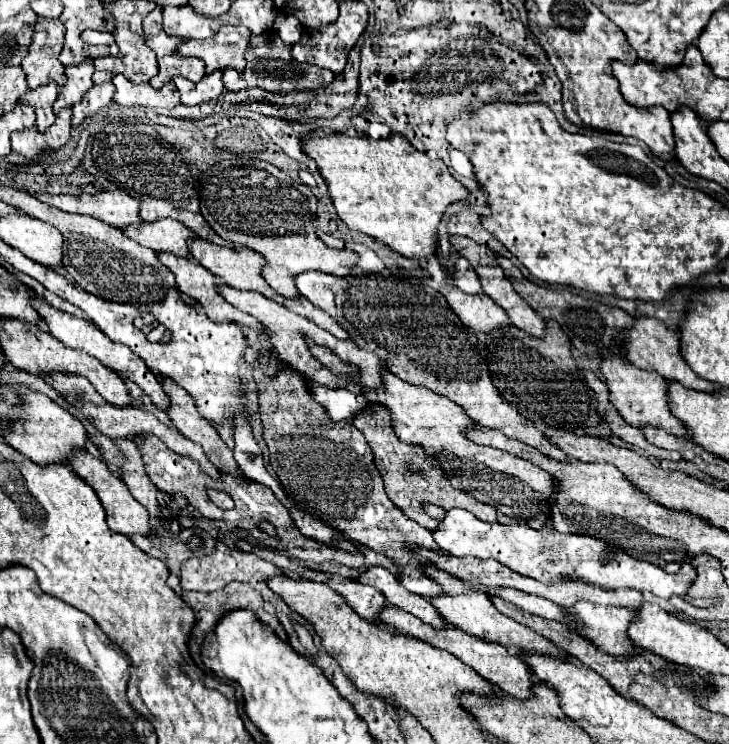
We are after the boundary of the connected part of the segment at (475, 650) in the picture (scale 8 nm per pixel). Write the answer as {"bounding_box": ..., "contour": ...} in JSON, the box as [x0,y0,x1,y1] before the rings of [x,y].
{"bounding_box":[378,607,534,699],"contour":[[[384,607],[384,609],[380,609],[378,617],[380,617],[382,625],[388,625],[390,629],[394,629],[394,631],[398,631],[402,635],[420,639],[420,641],[424,641],[424,643],[428,643],[428,645],[432,645],[436,649],[450,651],[450,655],[458,657],[462,663],[466,663],[468,667],[472,667],[482,679],[486,679],[494,687],[502,689],[506,695],[512,695],[512,697],[518,697],[518,699],[526,699],[526,695],[530,693],[528,689],[534,685],[534,681],[530,679],[532,673],[522,663],[522,659],[518,655],[508,655],[506,647],[502,647],[498,643],[486,643],[482,639],[474,639],[472,635],[466,635],[464,631],[454,631],[454,627],[432,629],[426,623],[422,623],[420,619],[414,619],[414,615],[402,611],[398,607]]]}

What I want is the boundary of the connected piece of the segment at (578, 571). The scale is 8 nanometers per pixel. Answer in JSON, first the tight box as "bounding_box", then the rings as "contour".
{"bounding_box":[432,509,694,599],"contour":[[[450,509],[440,523],[440,529],[432,535],[438,547],[450,555],[496,559],[514,571],[522,571],[522,575],[542,579],[544,583],[562,581],[570,575],[576,579],[584,579],[586,583],[598,583],[606,589],[628,587],[638,591],[650,591],[662,599],[670,599],[672,595],[682,597],[694,583],[694,567],[690,567],[690,563],[682,563],[678,573],[668,575],[658,565],[634,559],[624,551],[618,551],[616,547],[610,547],[586,535],[564,535],[552,531],[552,527],[532,529],[528,525],[484,523],[464,509]]]}

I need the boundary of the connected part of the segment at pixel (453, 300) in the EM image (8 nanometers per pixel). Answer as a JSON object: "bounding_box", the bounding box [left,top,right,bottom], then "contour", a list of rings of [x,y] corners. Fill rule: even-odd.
{"bounding_box":[440,285,508,333],"contour":[[[452,285],[440,287],[440,293],[446,297],[448,307],[460,317],[460,321],[470,327],[472,331],[490,333],[494,327],[508,325],[506,311],[498,307],[490,297],[484,293],[464,293]]]}

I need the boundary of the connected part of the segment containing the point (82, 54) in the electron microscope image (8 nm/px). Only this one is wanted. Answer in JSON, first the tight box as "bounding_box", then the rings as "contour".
{"bounding_box":[60,29,118,67],"contour":[[[68,29],[66,33],[66,41],[60,53],[60,63],[64,67],[74,65],[74,63],[82,63],[82,59],[90,57],[104,57],[104,55],[118,55],[118,45],[88,45],[80,39],[80,33],[70,33],[72,29]]]}

